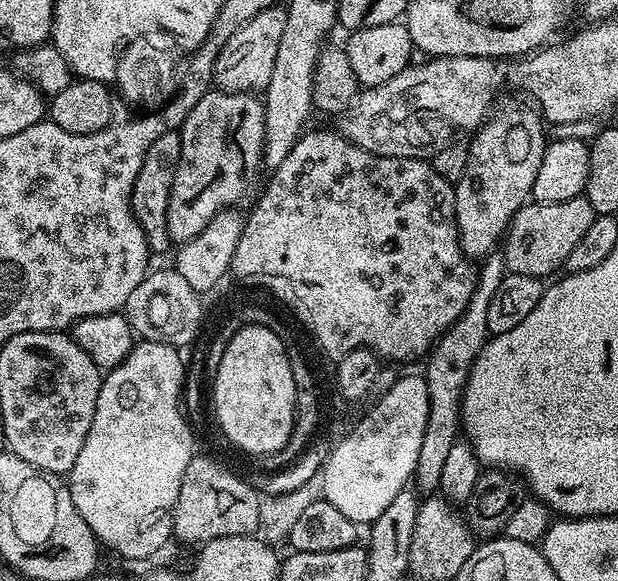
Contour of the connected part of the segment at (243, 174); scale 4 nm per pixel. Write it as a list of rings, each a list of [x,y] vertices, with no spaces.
[[[211,88],[198,101],[196,108],[188,112],[180,127],[180,164],[168,196],[171,243],[181,244],[200,236],[221,210],[237,207],[245,194],[255,193],[259,185],[258,170],[263,169],[262,104],[263,99],[254,94],[229,94],[227,90]]]

